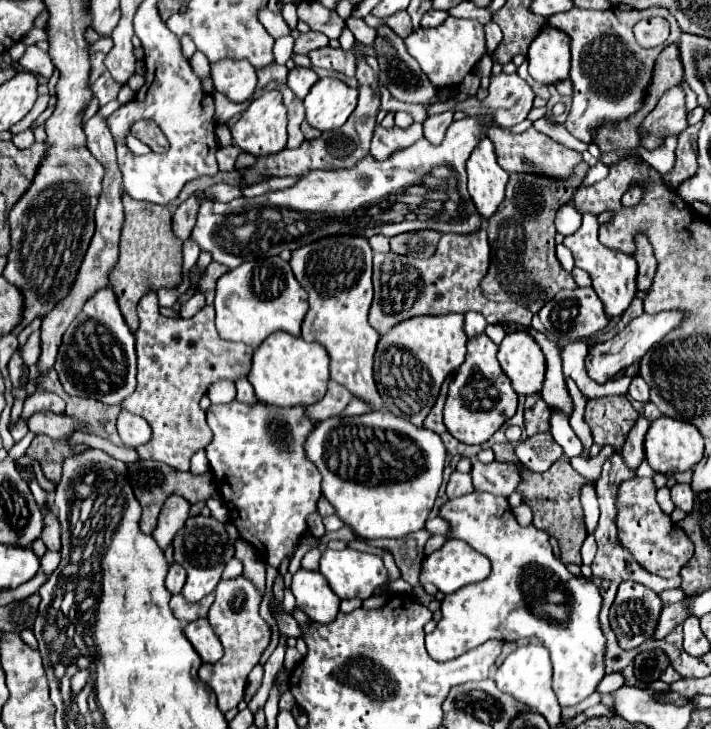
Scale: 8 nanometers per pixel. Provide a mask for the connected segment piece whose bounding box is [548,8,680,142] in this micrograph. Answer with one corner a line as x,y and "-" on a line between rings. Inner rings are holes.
572,8
564,14
554,14
548,18
548,24
556,30
564,30
570,36
572,48
572,68
570,80
574,84
574,102
572,110
566,118
566,130
582,142
592,140
592,130
600,126
604,120
618,122
634,114
642,106
644,90
650,84
650,74
654,68
656,56
672,42
680,38
680,26
674,16
664,10
656,8
656,16
662,16
670,24
670,36
664,44
656,48
642,48
634,42
632,26
648,12
626,12
618,8
610,10
580,10

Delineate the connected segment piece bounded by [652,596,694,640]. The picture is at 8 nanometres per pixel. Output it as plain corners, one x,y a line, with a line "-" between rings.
686,596
684,600
680,602
674,602
674,604
666,604
662,608
662,614
660,614
660,622
658,622
658,628
654,632
654,640
660,640
664,638
666,634
670,634
678,624
682,624
688,616
690,616
690,610
688,610
688,600
694,598
694,596

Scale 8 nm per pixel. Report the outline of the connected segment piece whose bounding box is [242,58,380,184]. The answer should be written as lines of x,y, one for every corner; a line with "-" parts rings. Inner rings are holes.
358,58
356,62
356,80
358,80
358,106
356,106
356,114
352,114
352,118
348,118
348,122
344,126
340,126
340,130
332,130
332,132
324,132
320,138
316,140
304,140
296,150
284,148
280,154
272,154
268,158
258,158
256,164
248,170
244,170
244,178
248,184
254,182
262,182
266,176
304,176
306,172
320,168
320,170
334,170
334,168
350,168
354,166
360,158
364,158
370,150
370,138
376,126
376,116
380,110
380,88
378,88
378,80
376,74
372,72
372,68
366,64
364,58

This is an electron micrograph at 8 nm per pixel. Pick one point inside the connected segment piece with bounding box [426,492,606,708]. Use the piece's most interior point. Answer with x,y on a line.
530,593

